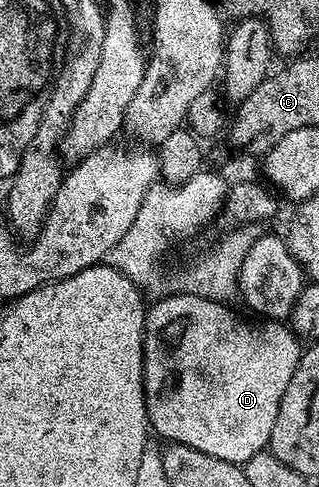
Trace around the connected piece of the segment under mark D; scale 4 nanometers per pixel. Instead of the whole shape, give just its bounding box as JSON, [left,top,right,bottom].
[143,292,303,465]

